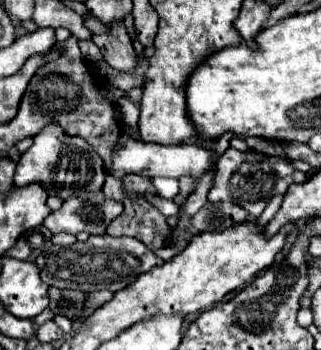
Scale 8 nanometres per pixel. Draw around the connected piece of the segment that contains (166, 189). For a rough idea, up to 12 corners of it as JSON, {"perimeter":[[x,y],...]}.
{"perimeter":[[153,177],[161,197],[172,200],[178,194],[177,179]]}

